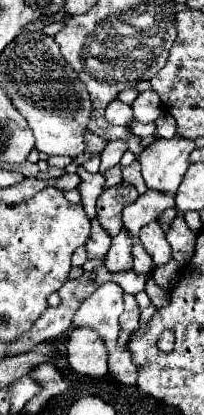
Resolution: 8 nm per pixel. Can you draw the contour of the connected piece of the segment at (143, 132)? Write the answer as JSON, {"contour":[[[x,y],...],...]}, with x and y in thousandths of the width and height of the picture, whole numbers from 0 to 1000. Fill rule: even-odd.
{"contour":[[[652,289],[652,294],[632,299],[632,308],[642,308],[642,313],[652,313],[652,323],[662,323],[662,328],[681,328],[681,333],[711,333],[711,328],[750,328],[750,323],[760,323],[760,299],[750,299],[750,294],[701,299],[701,294]]]}

